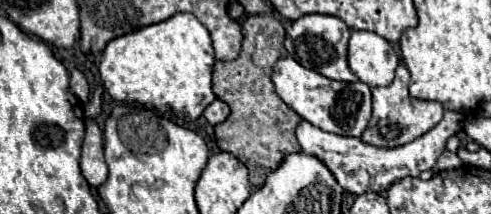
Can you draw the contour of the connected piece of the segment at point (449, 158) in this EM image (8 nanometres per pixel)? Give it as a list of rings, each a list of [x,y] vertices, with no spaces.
[[[445,151],[445,153],[439,157],[439,161],[437,161],[437,165],[433,167],[433,171],[439,173],[439,171],[445,169],[445,165],[451,165],[451,169],[457,169],[457,167],[463,165],[463,161],[457,157],[457,153],[449,153],[449,151]]]

